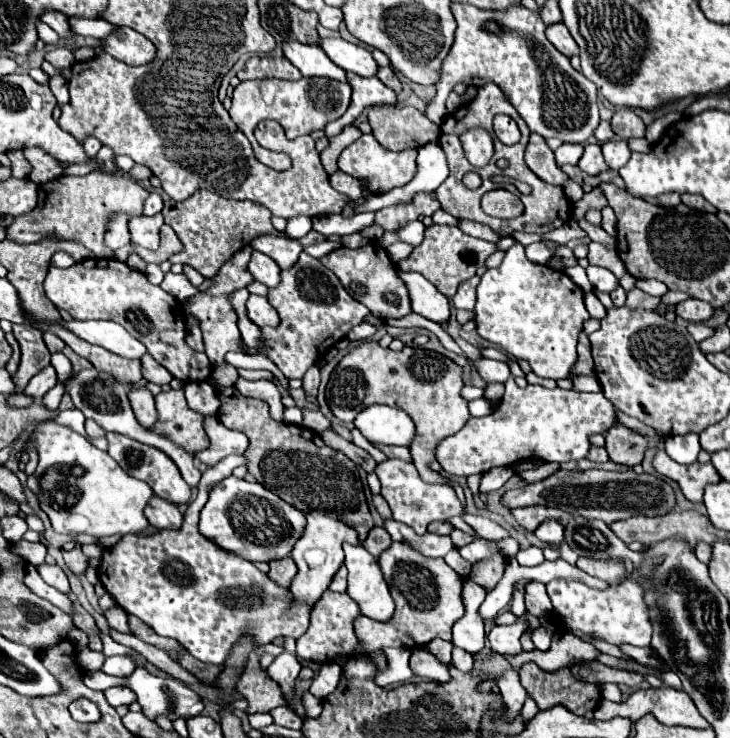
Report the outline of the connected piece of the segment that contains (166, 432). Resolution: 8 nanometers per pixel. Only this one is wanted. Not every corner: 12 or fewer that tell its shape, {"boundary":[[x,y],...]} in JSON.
{"boundary":[[182,390],[156,394],[158,434],[190,454],[208,446]]}

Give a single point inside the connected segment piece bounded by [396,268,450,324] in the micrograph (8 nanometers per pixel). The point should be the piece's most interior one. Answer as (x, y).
(425, 300)

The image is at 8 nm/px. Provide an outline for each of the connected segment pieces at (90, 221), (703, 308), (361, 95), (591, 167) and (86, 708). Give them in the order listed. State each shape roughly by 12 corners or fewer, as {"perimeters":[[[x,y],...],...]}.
{"perimeters":[[[112,172],[38,186],[8,240],[82,242],[108,258],[110,214],[142,215],[148,192]],[[690,298],[676,306],[676,314],[688,322],[710,320],[714,308]],[[346,72],[352,86],[350,108],[326,136],[336,136],[364,108],[396,102],[396,94],[378,78]],[[588,144],[578,168],[594,174],[608,170],[598,144]],[[78,698],[70,714],[78,722],[98,722],[100,710],[94,702]]]}

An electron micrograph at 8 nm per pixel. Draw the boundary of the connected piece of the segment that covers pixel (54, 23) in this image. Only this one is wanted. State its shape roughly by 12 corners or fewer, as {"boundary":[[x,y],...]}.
{"boundary":[[56,10],[42,14],[42,22],[54,28],[60,38],[74,36],[68,16]]}

